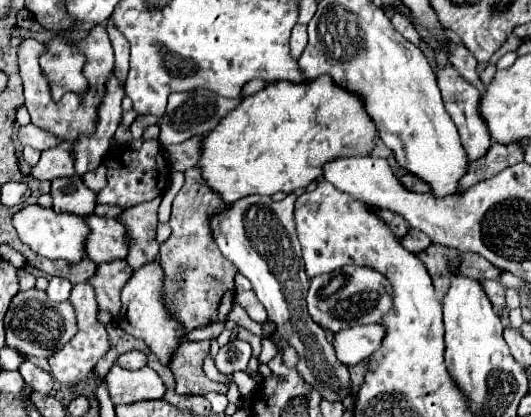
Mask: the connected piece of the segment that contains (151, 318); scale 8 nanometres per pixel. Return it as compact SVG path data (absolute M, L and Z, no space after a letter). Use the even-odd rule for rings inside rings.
M152 260L140 270L132 274L132 278L122 288L122 312L116 320L116 326L120 326L124 332L128 332L134 338L140 338L146 342L146 346L152 350L152 354L168 366L174 352L180 348L180 344L186 340L188 332L184 330L184 324L168 314L168 306L164 302L164 270L160 260Z

